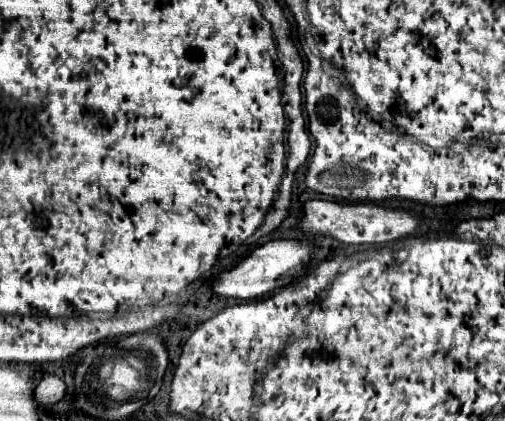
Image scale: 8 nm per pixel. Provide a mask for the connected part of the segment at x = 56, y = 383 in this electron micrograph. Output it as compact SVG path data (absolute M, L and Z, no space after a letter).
M45 376L33 390L33 396L39 404L55 404L65 396L65 382L57 376Z

